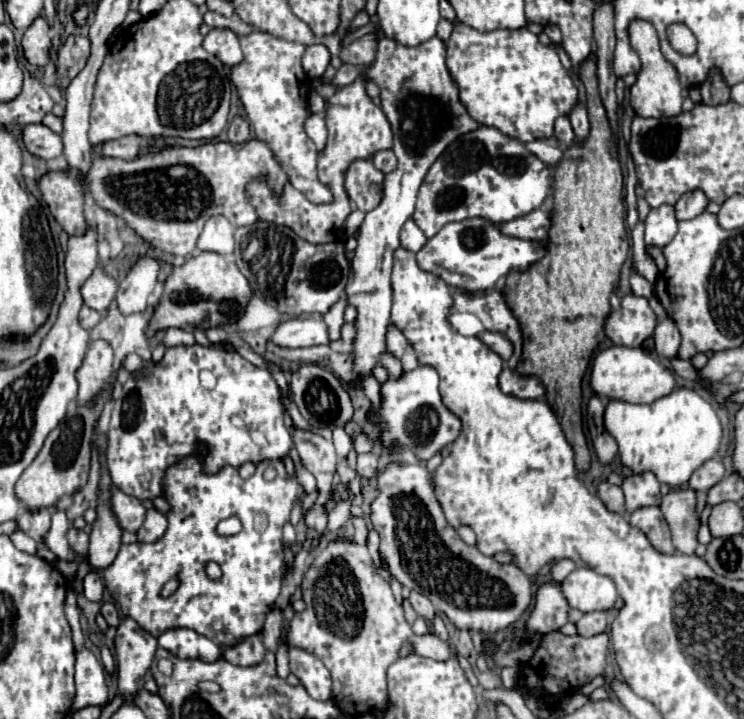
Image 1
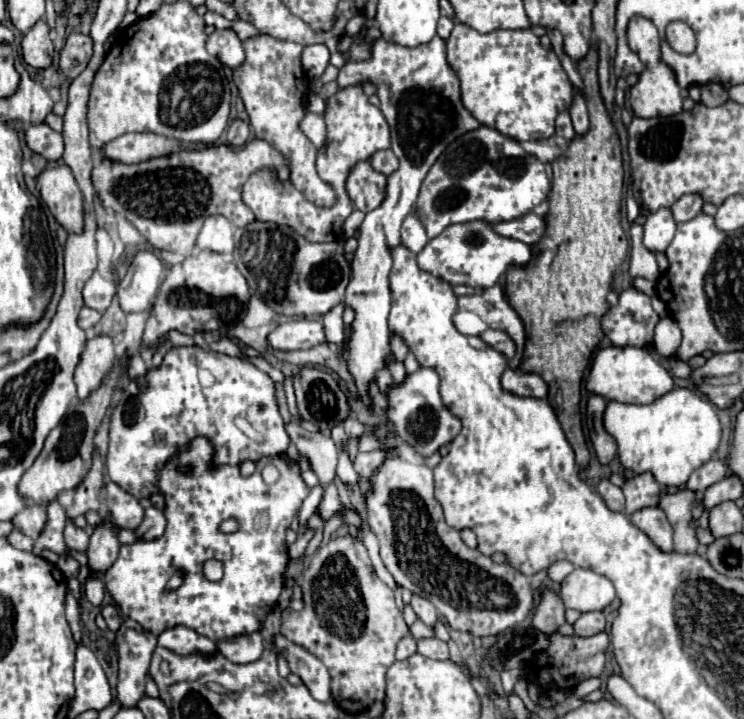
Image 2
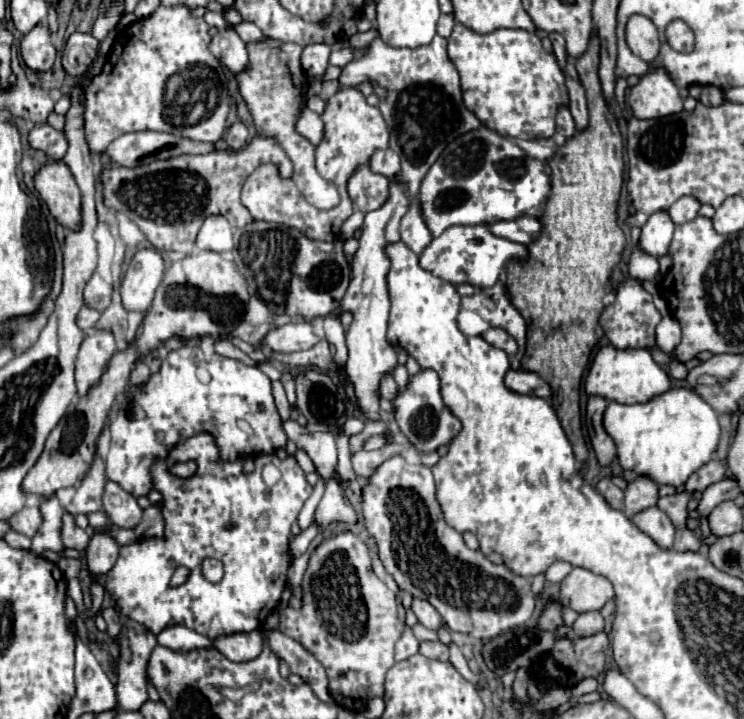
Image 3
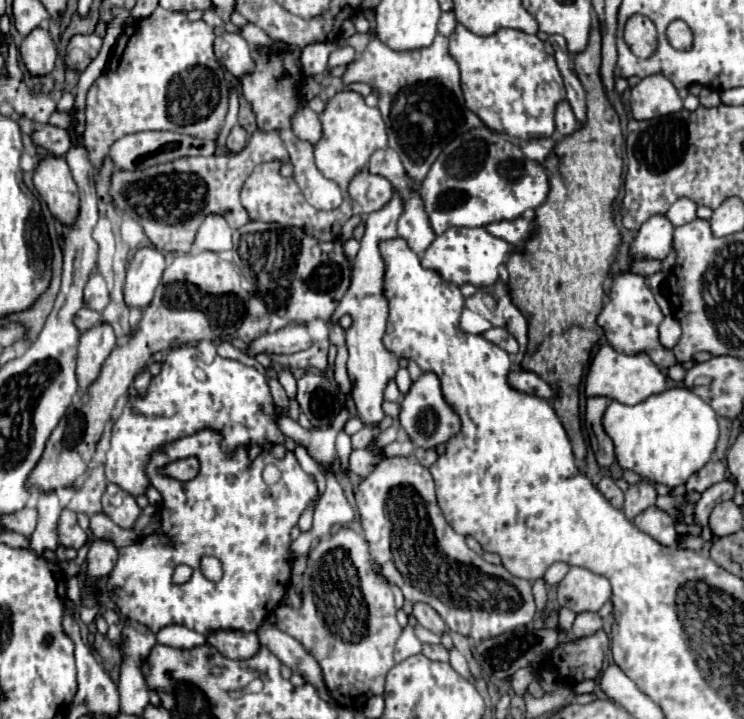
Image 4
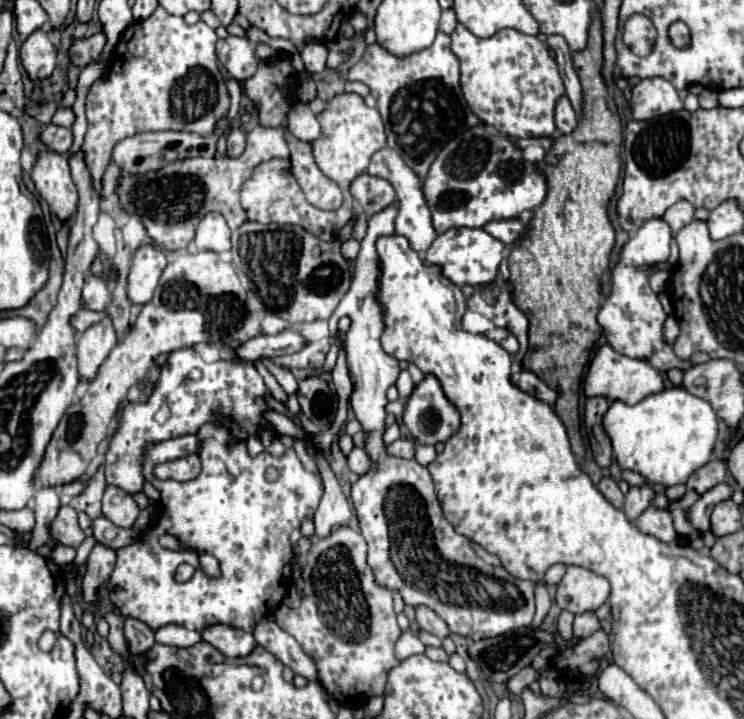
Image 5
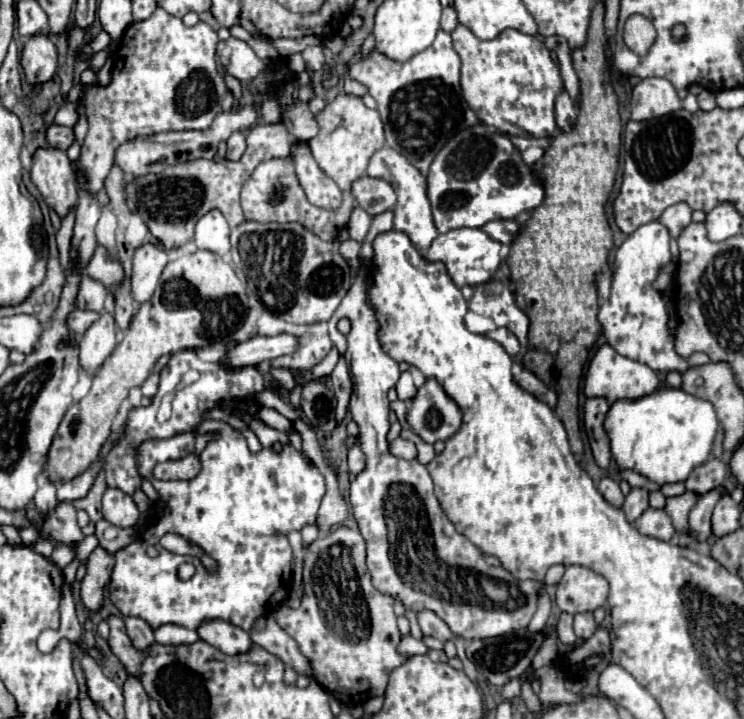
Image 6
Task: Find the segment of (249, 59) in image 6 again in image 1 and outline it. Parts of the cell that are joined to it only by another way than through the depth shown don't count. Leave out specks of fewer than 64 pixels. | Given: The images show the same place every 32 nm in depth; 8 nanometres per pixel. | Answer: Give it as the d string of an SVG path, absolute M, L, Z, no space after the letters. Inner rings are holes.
M214 28L204 36L202 48L214 56L220 58L222 64L226 66L236 66L242 62L242 50L240 50L240 42L238 36L232 30L226 28Z

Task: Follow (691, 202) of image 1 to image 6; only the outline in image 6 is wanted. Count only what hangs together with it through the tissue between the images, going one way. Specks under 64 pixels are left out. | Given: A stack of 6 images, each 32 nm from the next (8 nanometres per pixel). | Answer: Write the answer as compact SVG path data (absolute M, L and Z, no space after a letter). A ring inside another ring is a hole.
M678 202L664 210L664 214L660 216L660 222L670 230L672 238L678 238L680 232L692 222L692 208L684 202Z

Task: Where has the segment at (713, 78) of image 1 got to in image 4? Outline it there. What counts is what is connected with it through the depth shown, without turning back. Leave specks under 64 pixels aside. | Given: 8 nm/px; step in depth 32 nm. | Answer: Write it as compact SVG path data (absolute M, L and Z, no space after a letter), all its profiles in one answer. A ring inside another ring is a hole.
M702 88L700 92L700 104L706 106L706 108L712 108L712 106L720 106L720 92L718 90L712 90L712 88Z

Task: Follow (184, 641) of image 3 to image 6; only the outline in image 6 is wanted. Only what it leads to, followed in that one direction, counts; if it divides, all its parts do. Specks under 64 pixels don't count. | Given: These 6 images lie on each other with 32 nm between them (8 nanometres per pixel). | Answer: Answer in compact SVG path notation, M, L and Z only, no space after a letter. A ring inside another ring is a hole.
M164 624L154 634L156 634L158 644L168 644L168 646L182 646L182 644L188 646L200 640L196 630L188 630L178 624Z

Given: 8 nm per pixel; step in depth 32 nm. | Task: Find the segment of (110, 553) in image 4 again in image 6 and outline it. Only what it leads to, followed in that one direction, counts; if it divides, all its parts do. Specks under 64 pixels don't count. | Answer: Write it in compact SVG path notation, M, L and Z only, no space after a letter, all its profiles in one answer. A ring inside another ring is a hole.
M102 546L94 548L86 562L86 576L82 580L82 602L88 610L102 606L102 588L108 584L114 568L114 554Z

